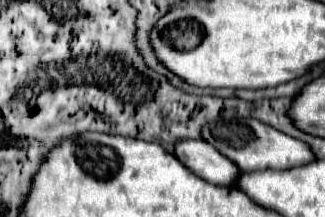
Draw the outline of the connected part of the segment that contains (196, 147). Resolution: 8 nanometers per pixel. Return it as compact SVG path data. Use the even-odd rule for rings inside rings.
M200 139L180 141L180 145L176 145L176 157L204 181L224 187L238 185L242 173L240 167L234 161L230 161L226 155L222 155L208 141L200 141Z

